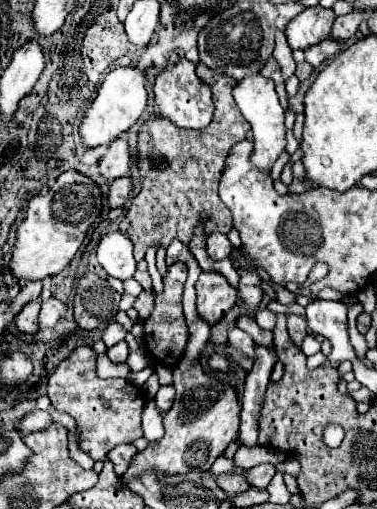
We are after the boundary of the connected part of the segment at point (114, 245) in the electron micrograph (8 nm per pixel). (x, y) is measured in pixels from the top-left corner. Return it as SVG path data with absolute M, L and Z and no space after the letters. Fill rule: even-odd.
M115 231L107 233L97 245L97 261L107 271L107 275L117 277L121 281L131 279L135 273L135 259L133 259L133 245L131 241Z

